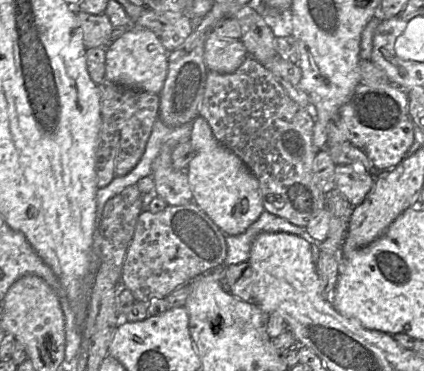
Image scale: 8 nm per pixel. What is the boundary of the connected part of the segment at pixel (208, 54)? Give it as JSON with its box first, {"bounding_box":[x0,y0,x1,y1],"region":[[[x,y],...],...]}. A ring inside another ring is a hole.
{"bounding_box":[204,32,248,74],"region":[[[213,32],[205,42],[204,61],[210,71],[220,74],[233,73],[248,56],[241,40],[221,39]]]}

